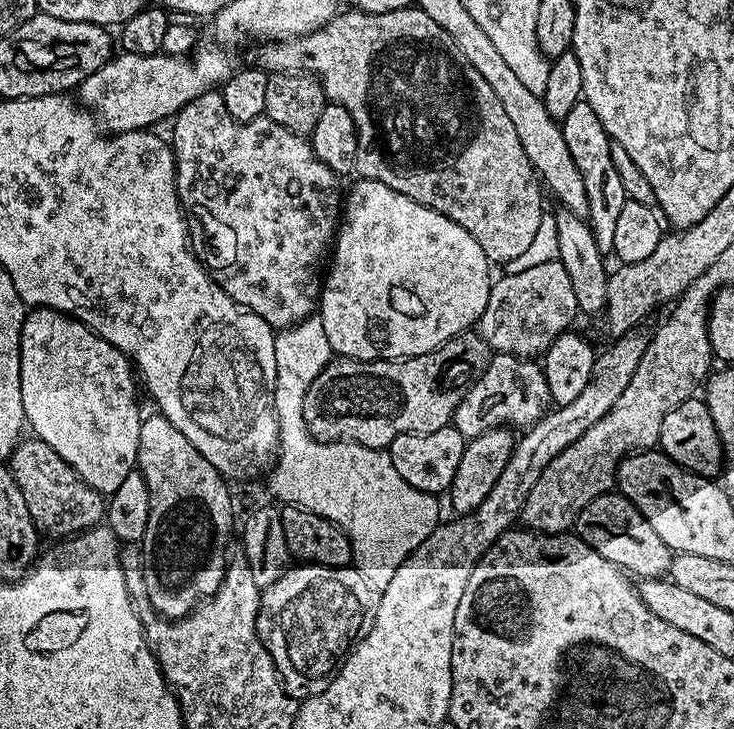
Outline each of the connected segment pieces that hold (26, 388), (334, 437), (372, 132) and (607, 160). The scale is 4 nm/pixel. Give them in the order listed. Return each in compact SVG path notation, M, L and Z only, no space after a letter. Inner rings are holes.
M34 308L25 315L20 335L20 373L22 410L30 432L32 428L31 435L46 442L96 492L111 494L118 490L126 474L137 467L142 419L142 411L136 405L137 377L131 359L81 320L53 308Z
M469 330L460 332L454 338L447 340L442 346L438 346L434 350L430 350L426 354L418 354L417 356L403 356L397 360L355 360L349 356L341 356L328 361L328 364L318 374L318 378L314 378L314 382L310 382L310 390L306 390L306 402L302 404L302 414L304 415L304 425L310 430L310 434L315 440L319 440L325 444L339 444L341 442L351 442L361 444L367 448L387 449L390 442L394 442L394 438L398 438L398 434L410 434L417 432L418 434L430 434L434 430L442 430L452 424L452 415L456 413L458 402L464 397L464 390L468 385L475 382L478 377L484 373L484 367L488 361L492 359L494 353L488 347L488 343L480 337L479 331Z
M409 6L402 10L390 10L386 14L370 14L359 10L341 11L324 27L305 36L292 36L283 42L272 42L267 45L268 60L276 70L303 70L309 74L318 74L320 85L324 88L324 95L333 104L346 106L350 110L350 118L354 118L354 126L358 134L358 150L356 151L355 171L365 180L382 182L402 194L406 198L414 198L414 202L422 202L442 214L446 214L454 222L462 225L467 232L482 246L482 254L486 254L489 265L502 266L506 262L514 262L530 247L534 234L538 234L538 222L546 214L544 200L540 197L541 181L538 179L536 169L532 167L530 158L526 158L526 150L522 150L522 142L518 142L518 130L514 130L514 122L510 122L509 115L498 102L498 94L490 88L490 82L470 66L466 54L458 50L458 42L438 24L430 14L422 9Z
M583 98L576 103L574 110L570 110L570 114L566 114L562 127L566 146L570 146L570 156L574 158L586 186L588 199L586 219L592 227L594 242L598 242L598 246L605 254L611 253L614 246L614 222L618 222L618 213L622 210L626 199L617 167L611 158L613 139L602 126L598 114L594 112L594 106L590 106Z

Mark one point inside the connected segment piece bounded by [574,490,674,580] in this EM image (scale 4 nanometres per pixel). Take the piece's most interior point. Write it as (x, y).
(611, 524)

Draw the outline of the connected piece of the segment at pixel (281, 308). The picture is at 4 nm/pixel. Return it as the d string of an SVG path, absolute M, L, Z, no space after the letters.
M209 90L194 98L185 108L176 113L172 124L172 136L170 143L172 152L176 155L176 189L180 195L180 206L188 222L188 234L192 238L192 250L200 259L205 270L211 274L212 280L234 298L242 306L246 306L254 314L258 314L273 329L283 330L299 324L301 320L307 320L317 311L320 303L320 289L322 287L322 273L326 268L326 261L330 256L338 231L338 225L342 219L342 188L340 192L341 177L333 168L323 164L316 157L311 143L301 133L292 132L281 124L267 118L259 120L236 120L226 108L226 102L219 91Z

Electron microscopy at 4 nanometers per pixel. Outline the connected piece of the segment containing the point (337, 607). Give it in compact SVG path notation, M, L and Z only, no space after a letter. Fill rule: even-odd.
M300 562L290 566L273 584L267 585L261 591L256 629L288 695L298 702L303 702L309 696L316 696L326 690L326 686L330 686L357 642L366 638L366 634L370 634L370 626L374 626L374 614L378 610L379 601L378 589L366 582L366 578L362 578L355 566L331 568Z

